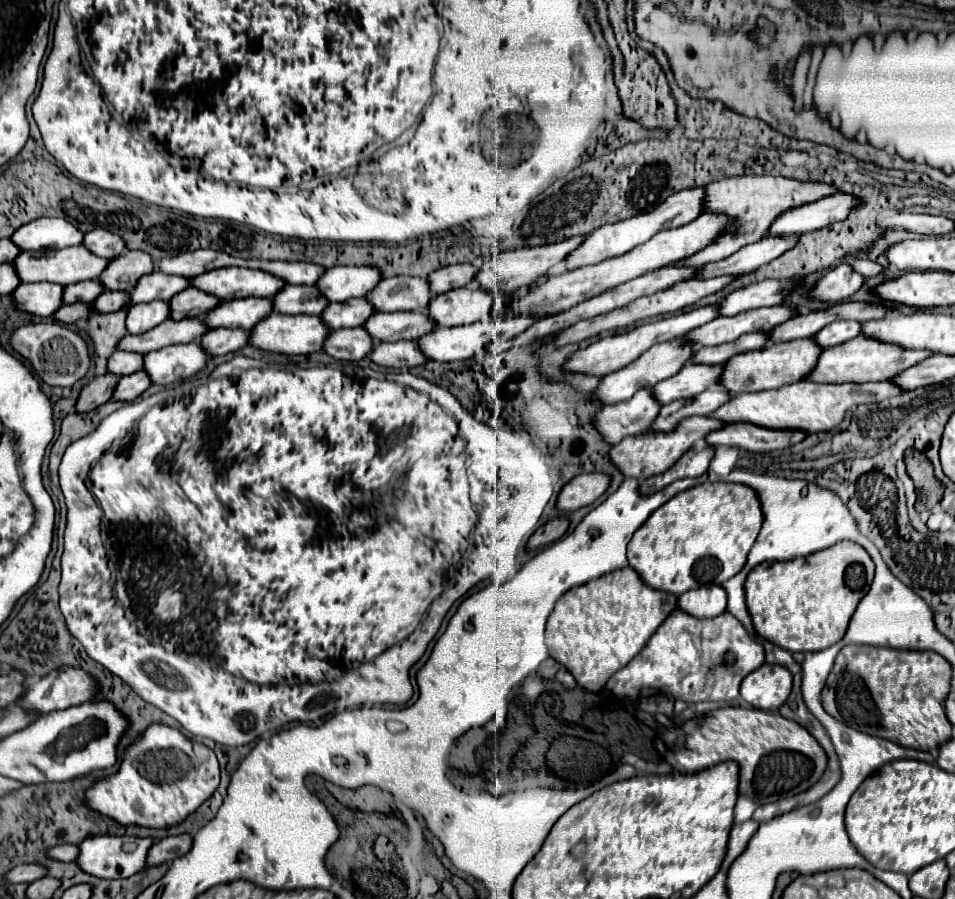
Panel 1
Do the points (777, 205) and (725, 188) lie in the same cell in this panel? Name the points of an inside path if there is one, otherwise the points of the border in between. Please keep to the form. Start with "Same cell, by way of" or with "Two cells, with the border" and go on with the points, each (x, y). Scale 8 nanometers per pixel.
Same cell, by way of (727, 197)

